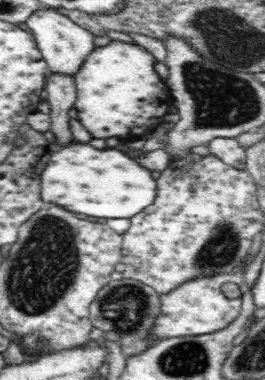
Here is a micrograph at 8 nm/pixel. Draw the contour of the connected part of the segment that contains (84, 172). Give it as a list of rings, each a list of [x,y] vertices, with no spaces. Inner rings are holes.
[[[71,144],[55,152],[39,180],[44,202],[51,204],[49,200],[55,198],[59,206],[87,217],[131,219],[154,204],[158,194],[151,170],[119,150],[97,150],[89,144]]]

